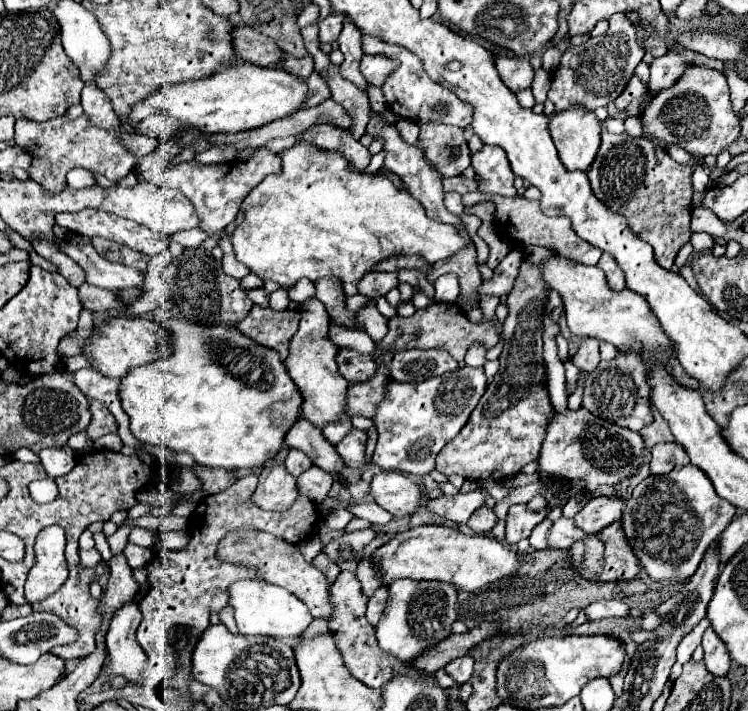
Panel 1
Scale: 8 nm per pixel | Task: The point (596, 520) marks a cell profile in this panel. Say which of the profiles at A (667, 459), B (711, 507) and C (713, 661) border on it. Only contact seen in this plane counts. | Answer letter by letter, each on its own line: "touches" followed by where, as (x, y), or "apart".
A: apart
B: touches (622, 511)
C: apart

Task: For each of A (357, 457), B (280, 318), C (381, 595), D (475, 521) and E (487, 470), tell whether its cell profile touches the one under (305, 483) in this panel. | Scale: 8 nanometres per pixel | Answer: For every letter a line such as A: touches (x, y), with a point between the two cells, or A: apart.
A: apart
B: apart
C: apart
D: apart
E: apart

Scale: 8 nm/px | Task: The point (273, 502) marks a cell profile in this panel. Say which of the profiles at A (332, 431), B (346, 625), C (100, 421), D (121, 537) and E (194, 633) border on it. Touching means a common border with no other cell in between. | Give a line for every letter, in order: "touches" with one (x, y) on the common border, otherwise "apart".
A: apart
B: apart
C: apart
D: apart
E: touches (265, 509)

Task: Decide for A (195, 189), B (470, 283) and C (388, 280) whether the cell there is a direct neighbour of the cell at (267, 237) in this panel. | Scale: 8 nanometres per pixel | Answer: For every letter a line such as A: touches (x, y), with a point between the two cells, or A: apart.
A: touches (262, 180)
B: touches (451, 256)
C: touches (360, 278)

